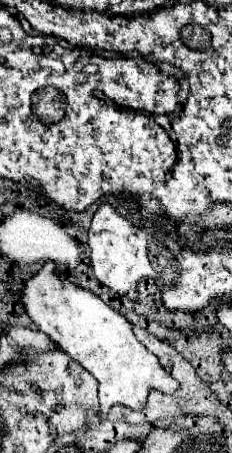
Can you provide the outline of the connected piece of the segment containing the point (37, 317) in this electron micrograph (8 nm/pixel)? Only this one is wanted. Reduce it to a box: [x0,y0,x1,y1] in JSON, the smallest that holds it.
[22,261,178,413]

